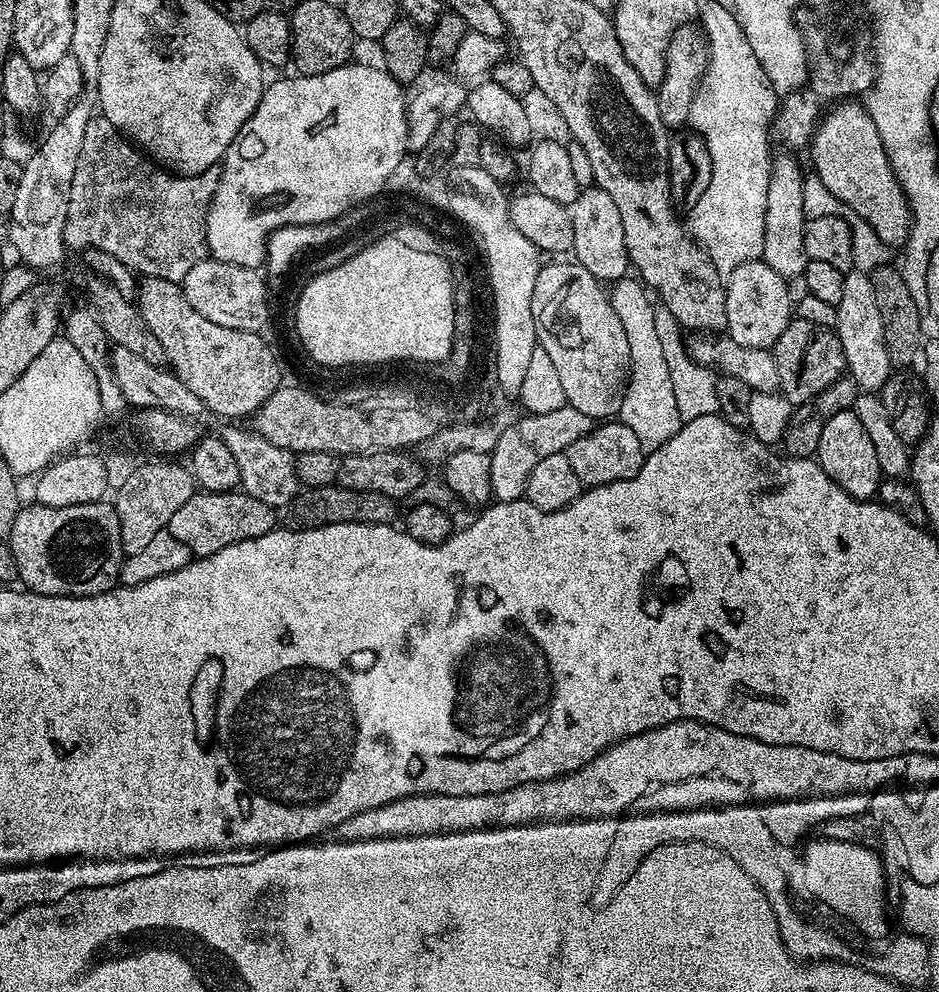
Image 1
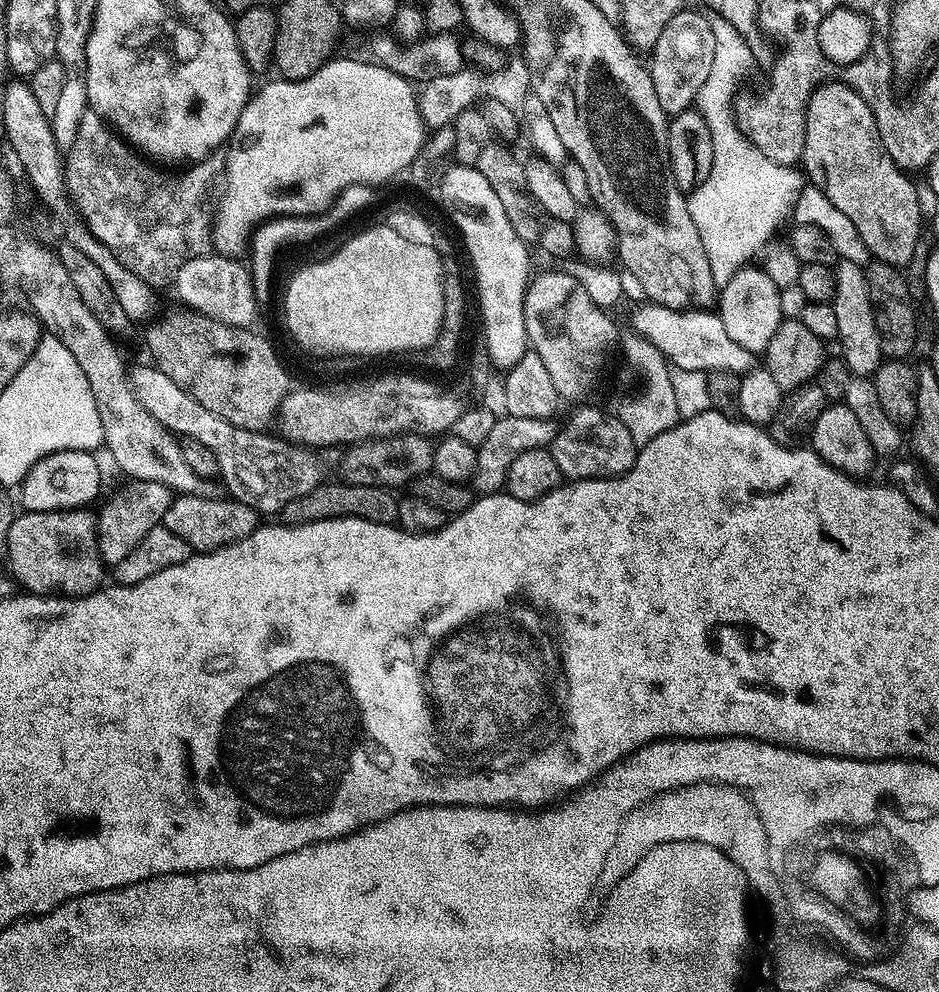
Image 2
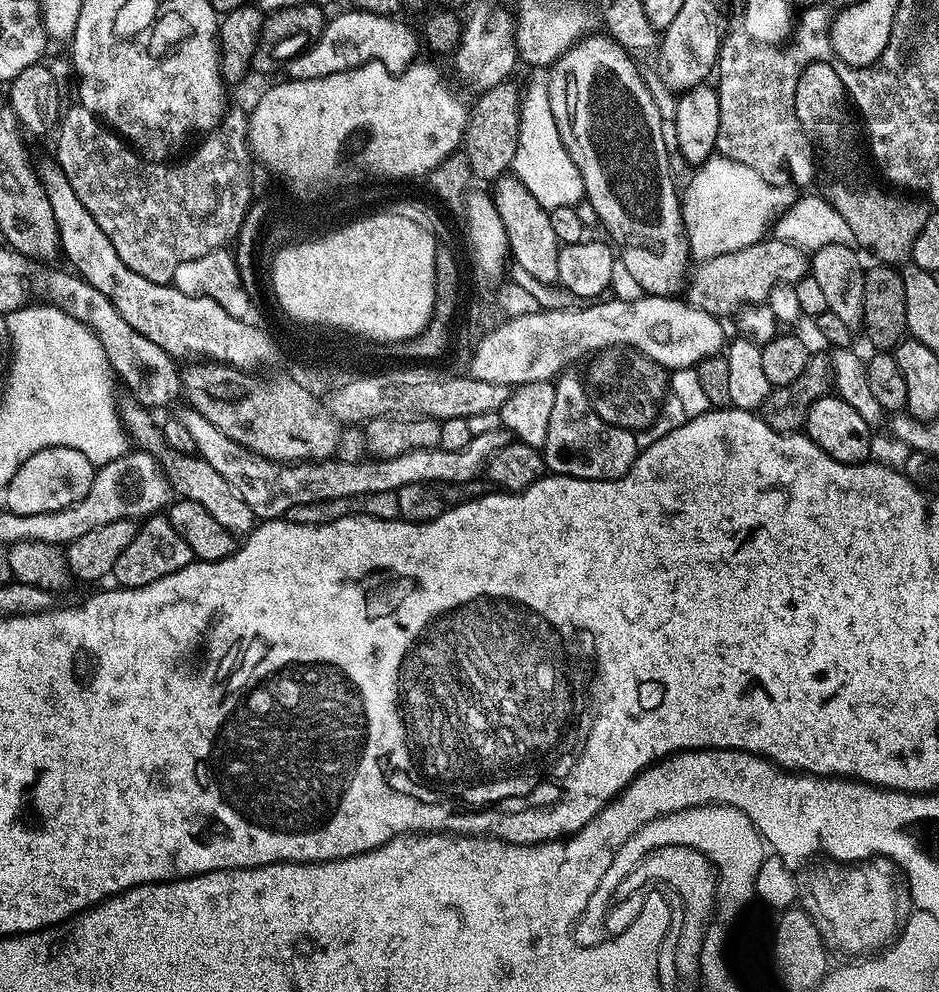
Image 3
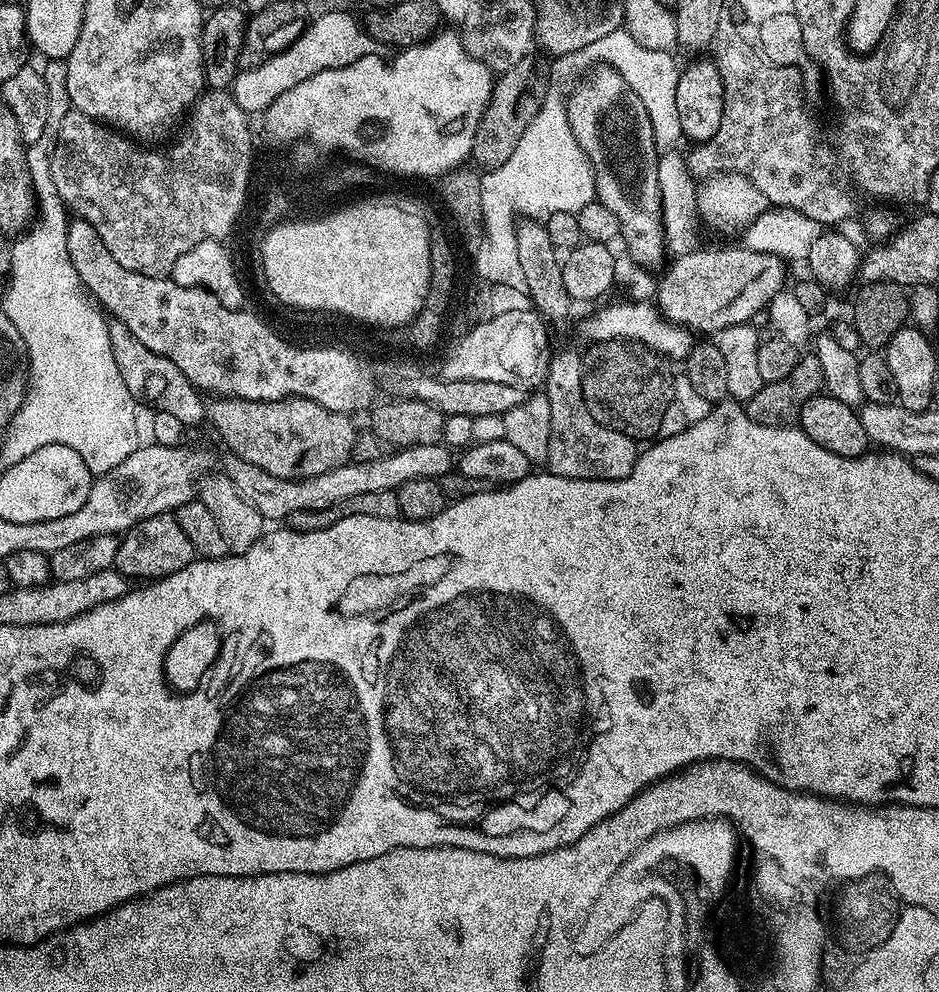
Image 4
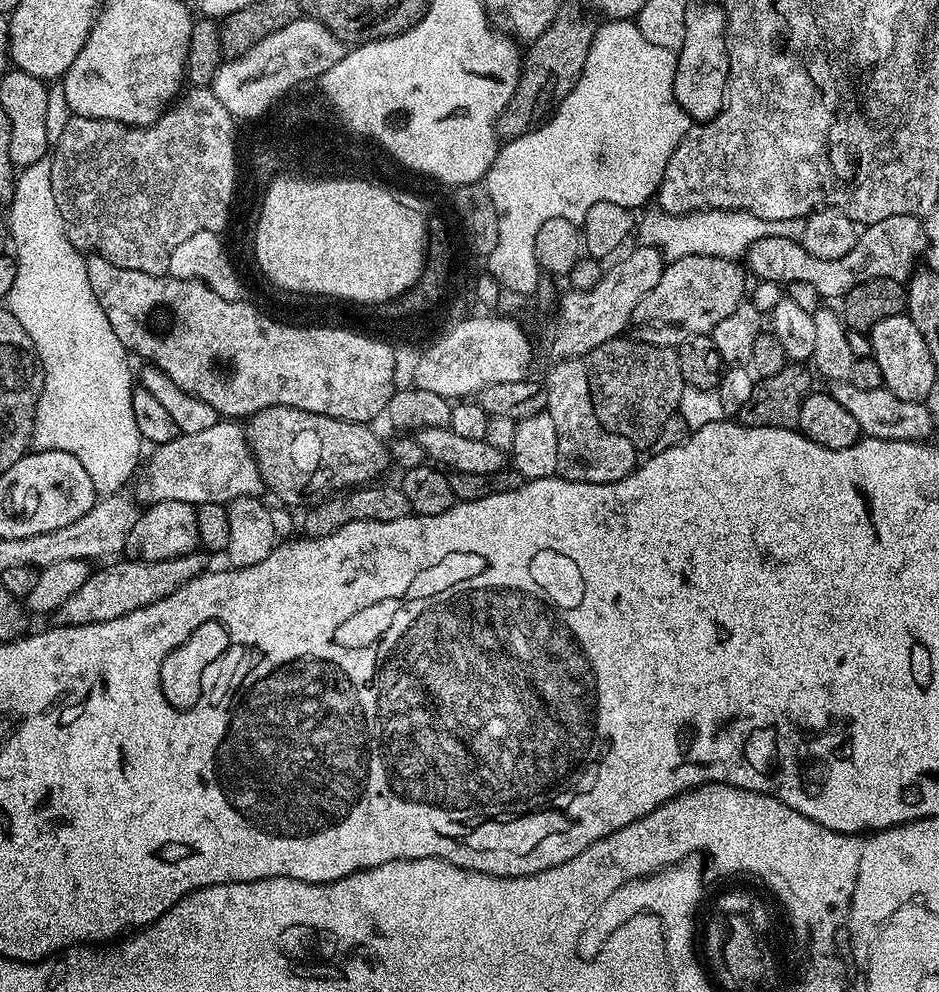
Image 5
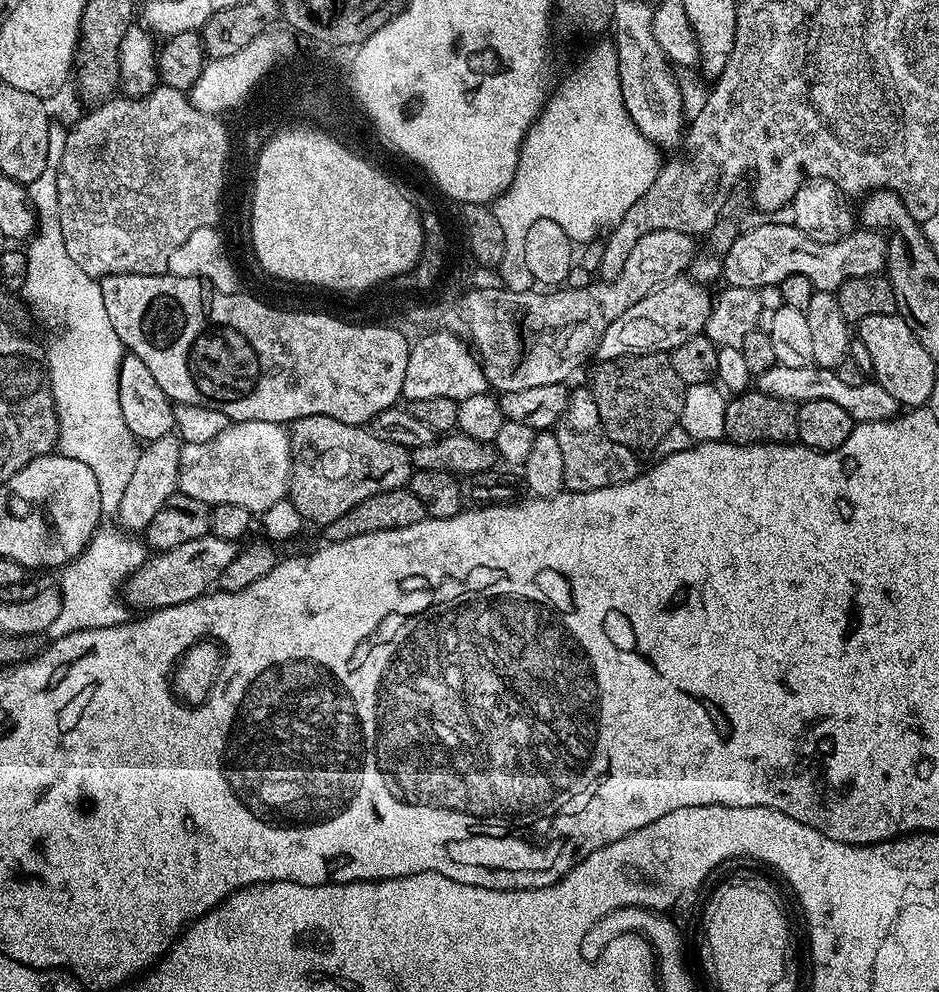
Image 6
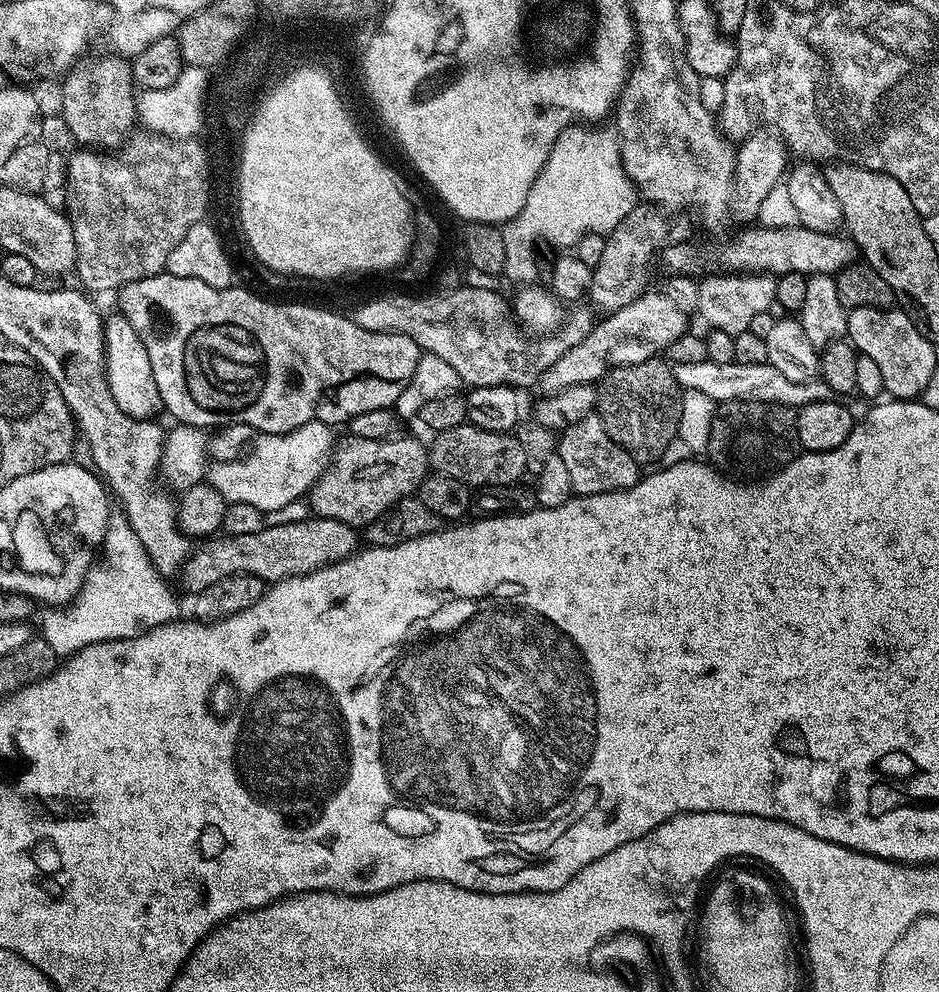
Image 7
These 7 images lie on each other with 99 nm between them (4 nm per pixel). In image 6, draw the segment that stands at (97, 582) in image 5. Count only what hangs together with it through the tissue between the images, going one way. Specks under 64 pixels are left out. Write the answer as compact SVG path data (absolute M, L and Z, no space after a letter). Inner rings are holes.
M209 534L194 538L194 542L182 542L182 546L149 555L144 565L128 577L128 582L122 589L122 599L125 605L133 609L144 608L140 610L155 610L190 602L204 595L213 586L219 585L222 570L226 570L226 566L234 562L237 551L237 541Z

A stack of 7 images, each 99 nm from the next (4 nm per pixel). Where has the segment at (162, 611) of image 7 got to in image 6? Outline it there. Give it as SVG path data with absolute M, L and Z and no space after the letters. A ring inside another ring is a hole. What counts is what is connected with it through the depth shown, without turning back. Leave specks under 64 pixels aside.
M49 166L42 170L42 174L38 174L38 178L34 178L34 182L30 182L26 187L38 227L26 244L28 261L22 295L25 302L32 307L33 314L46 327L60 328L60 333L49 342L48 352L46 348L46 371L48 381L52 384L52 397L58 418L56 448L59 455L74 458L90 466L94 478L98 478L102 513L105 517L112 518L115 517L118 506L122 506L122 494L130 482L130 474L134 474L134 466L140 457L138 441L130 434L122 418L122 410L118 406L118 370L126 349L118 334L114 334L114 326L110 326L110 317L106 315L106 302L102 302L100 280L86 274L86 270L81 270L71 260L70 253L66 251L66 246L62 242L55 167ZM101 527L89 542L87 548L64 565L59 573L60 613L48 628L47 635L52 640L62 638L66 634L74 634L78 630L94 630L115 624L123 624L129 619L130 612L126 607L121 592L128 577L144 565L146 548L140 544L135 535L129 534L119 527Z

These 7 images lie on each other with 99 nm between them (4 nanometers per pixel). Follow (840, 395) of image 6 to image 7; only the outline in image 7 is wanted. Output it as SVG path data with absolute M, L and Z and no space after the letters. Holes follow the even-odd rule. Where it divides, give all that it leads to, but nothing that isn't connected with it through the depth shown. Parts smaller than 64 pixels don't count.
M710 359L694 364L675 365L677 382L684 390L702 390L711 400L741 400L742 402L766 402L767 404L785 404L788 408L799 410L803 404L833 399L830 386L822 378L811 380L791 380L782 374L782 370L774 370L772 364L746 366L735 362L726 365L716 364Z

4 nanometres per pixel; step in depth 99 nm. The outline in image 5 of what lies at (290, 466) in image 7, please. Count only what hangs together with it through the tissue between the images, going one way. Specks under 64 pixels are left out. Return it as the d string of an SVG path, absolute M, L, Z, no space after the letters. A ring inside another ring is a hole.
M228 418L199 434L178 434L170 442L159 445L148 460L148 469L139 477L139 499L148 504L158 502L190 502L228 505L234 498L261 495L264 480L256 465L252 447L243 427Z

